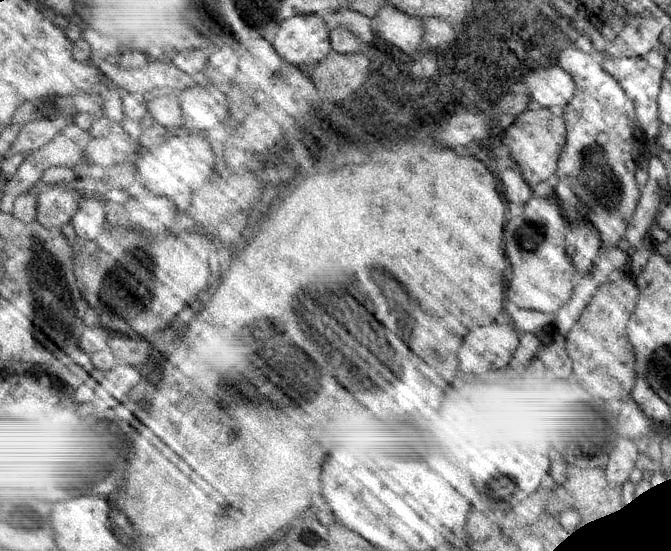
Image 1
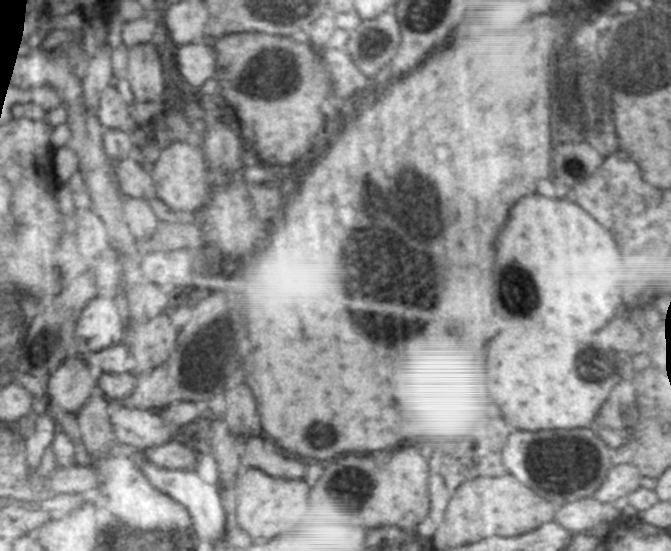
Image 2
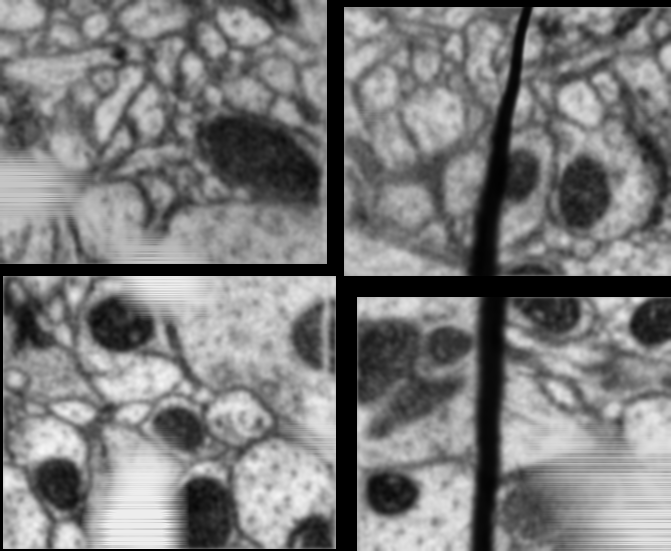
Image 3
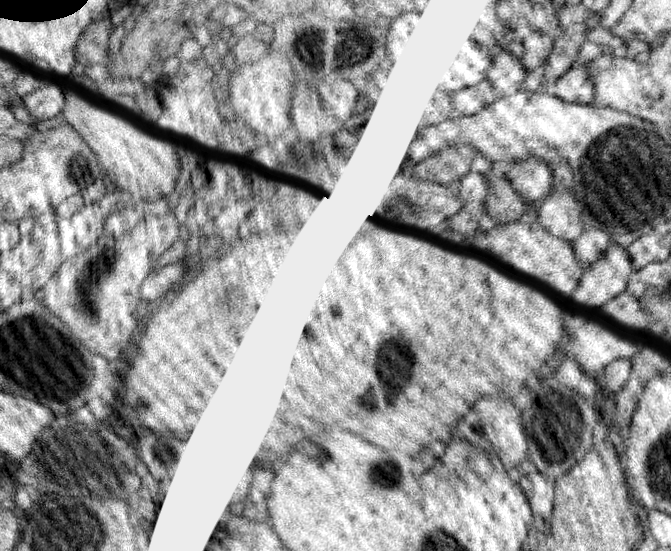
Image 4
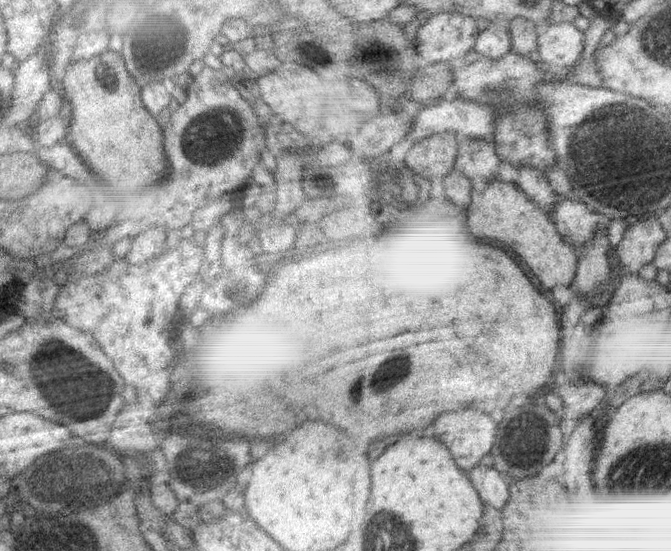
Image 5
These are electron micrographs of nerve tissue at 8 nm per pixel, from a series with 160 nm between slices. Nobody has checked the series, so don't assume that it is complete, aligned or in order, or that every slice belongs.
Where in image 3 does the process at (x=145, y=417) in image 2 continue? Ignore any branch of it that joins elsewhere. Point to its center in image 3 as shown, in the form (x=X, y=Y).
(x=147, y=111)

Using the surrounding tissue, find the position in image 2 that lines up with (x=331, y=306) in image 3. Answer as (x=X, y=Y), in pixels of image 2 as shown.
(x=358, y=300)

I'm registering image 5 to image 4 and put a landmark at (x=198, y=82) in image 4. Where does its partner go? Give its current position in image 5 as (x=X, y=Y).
(x=216, y=80)

